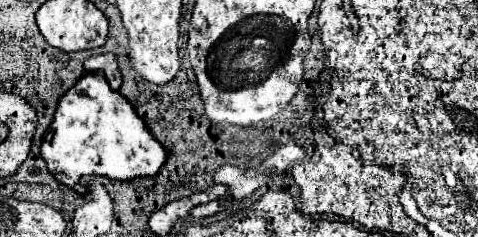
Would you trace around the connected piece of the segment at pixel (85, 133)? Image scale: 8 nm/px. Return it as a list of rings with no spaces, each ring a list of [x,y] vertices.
[[[84,75],[58,103],[56,117],[52,123],[52,139],[42,143],[42,159],[46,161],[50,173],[64,185],[74,187],[86,175],[102,175],[118,181],[132,181],[136,177],[154,177],[164,161],[168,159],[168,151],[160,145],[160,141],[148,131],[146,123],[136,115],[134,107],[118,93],[112,91],[104,75]]]

